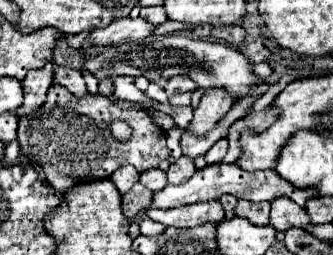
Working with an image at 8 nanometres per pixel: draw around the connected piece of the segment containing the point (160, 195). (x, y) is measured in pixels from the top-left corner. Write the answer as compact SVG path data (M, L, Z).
M217 163L217 165L207 165L199 171L193 173L191 179L179 183L179 185L171 185L167 183L165 189L155 191L153 193L153 201L149 205L149 209L175 209L175 207L183 207L189 203L201 203L201 201L209 201L209 199L219 199L223 193L231 193L239 199L247 199L247 201L273 201L275 197L287 195L289 199L293 199L297 205L305 205L307 199L313 197L313 193L309 189L295 189L293 185L289 185L289 181L281 179L277 175L277 171L255 171L255 173L247 173L243 169L239 169L237 165L227 165L227 163Z

